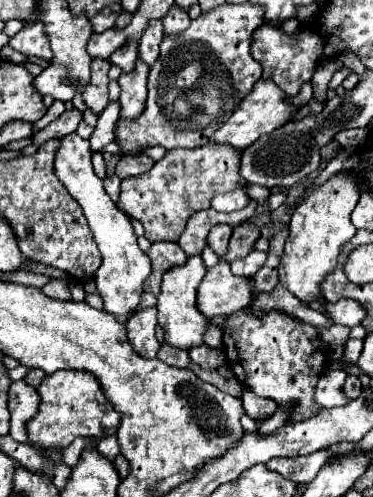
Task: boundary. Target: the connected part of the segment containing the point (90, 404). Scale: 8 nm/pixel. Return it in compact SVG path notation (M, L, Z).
M57 371L53 375L47 375L37 391L41 395L41 405L39 413L27 423L27 433L31 443L39 449L67 447L83 435L101 439L117 433L121 415L105 399L103 387L89 371Z

